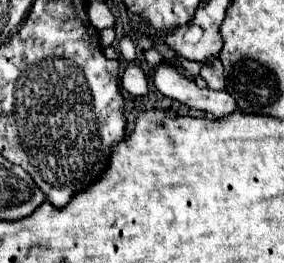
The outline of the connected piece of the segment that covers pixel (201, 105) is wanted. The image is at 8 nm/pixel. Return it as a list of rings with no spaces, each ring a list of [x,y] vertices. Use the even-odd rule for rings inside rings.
[[[160,65],[156,69],[154,85],[166,97],[204,113],[204,117],[208,119],[226,119],[238,109],[228,91],[216,91],[210,87],[200,89],[194,81],[188,81],[174,67],[168,65]]]

